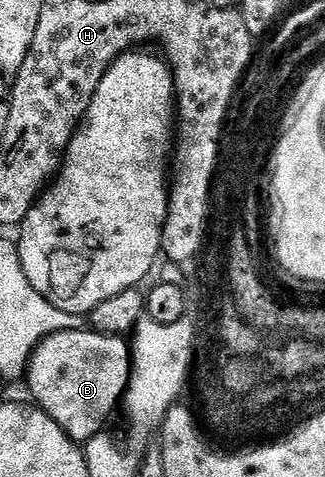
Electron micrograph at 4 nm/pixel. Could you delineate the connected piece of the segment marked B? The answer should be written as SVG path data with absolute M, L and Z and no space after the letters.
M84 329L57 330L47 335L35 348L27 371L32 401L78 444L86 444L106 429L105 421L125 397L133 362L130 343L124 337Z

